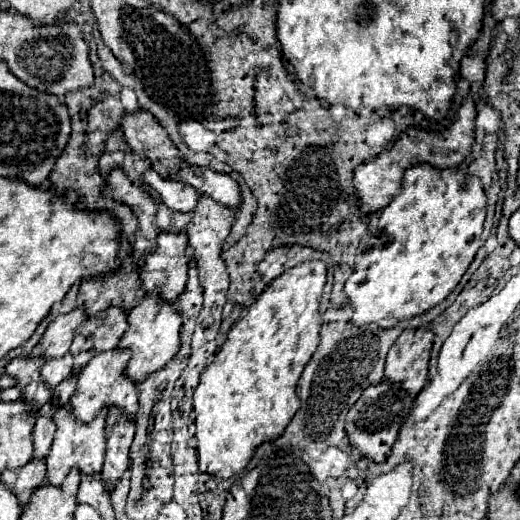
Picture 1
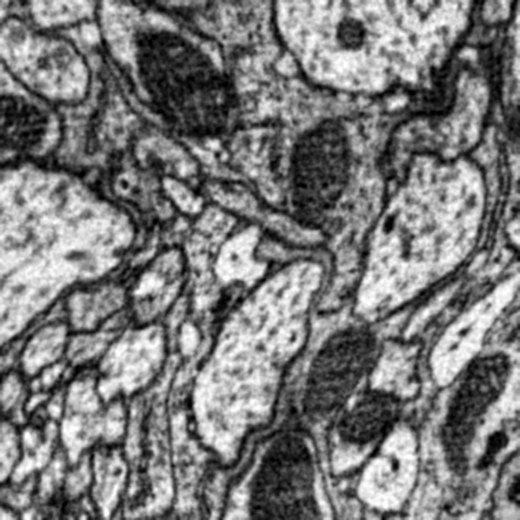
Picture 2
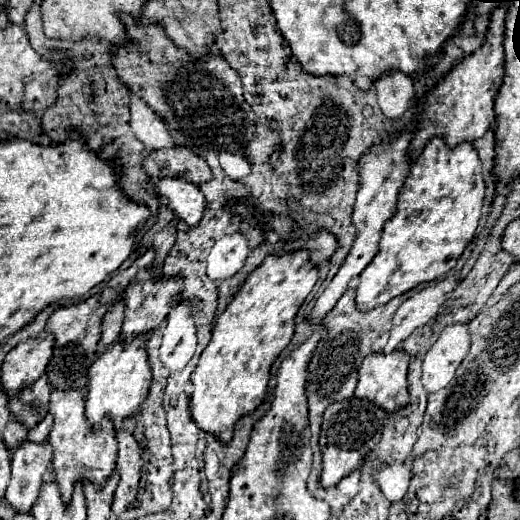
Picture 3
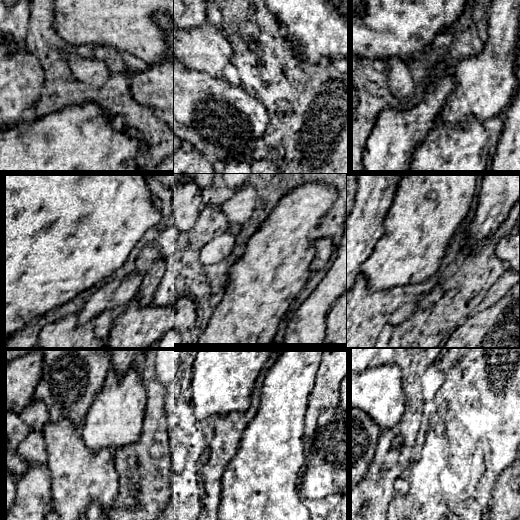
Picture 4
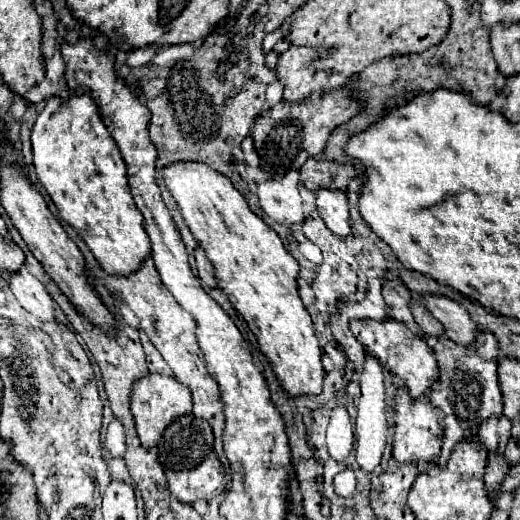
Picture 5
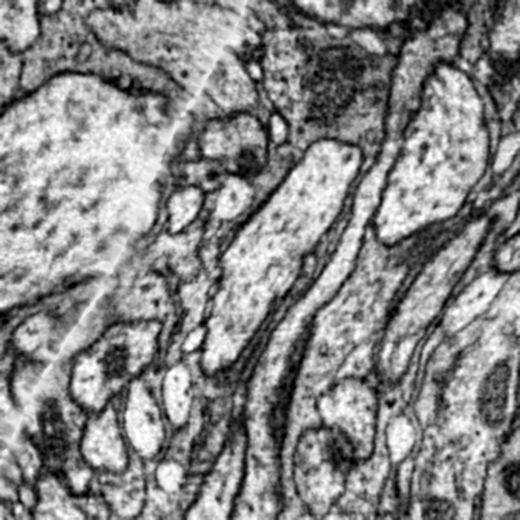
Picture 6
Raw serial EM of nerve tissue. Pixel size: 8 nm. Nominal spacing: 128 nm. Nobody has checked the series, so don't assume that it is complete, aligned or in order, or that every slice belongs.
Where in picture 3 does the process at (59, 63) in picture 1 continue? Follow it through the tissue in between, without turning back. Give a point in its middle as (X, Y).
(9, 68)

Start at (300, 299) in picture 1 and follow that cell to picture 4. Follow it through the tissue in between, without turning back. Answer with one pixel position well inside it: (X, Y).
(261, 286)

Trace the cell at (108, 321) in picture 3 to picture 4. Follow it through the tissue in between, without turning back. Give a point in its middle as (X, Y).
(106, 320)

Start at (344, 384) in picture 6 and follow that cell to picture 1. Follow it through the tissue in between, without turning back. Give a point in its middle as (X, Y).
(409, 362)

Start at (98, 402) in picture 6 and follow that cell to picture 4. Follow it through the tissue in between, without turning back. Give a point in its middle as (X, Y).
(143, 324)

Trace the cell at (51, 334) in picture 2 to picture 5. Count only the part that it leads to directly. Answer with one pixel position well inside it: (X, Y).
(516, 379)

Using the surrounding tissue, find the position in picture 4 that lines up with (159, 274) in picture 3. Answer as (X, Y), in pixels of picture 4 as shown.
(165, 276)

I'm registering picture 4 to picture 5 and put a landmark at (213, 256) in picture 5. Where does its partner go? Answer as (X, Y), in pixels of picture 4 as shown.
(304, 252)

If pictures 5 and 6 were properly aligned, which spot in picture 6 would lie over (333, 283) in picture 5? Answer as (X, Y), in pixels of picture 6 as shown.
(188, 278)

